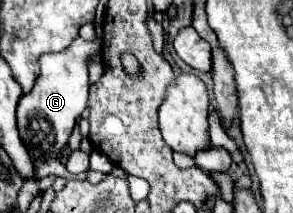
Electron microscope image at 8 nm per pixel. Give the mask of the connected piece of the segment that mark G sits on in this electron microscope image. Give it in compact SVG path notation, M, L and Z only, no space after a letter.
M81 37L73 39L67 51L41 55L39 67L41 73L31 89L31 93L23 95L17 105L17 127L21 141L33 159L59 155L59 151L69 143L71 131L75 127L77 117L87 107L89 79L87 79L87 59L101 51L101 39L85 41Z

